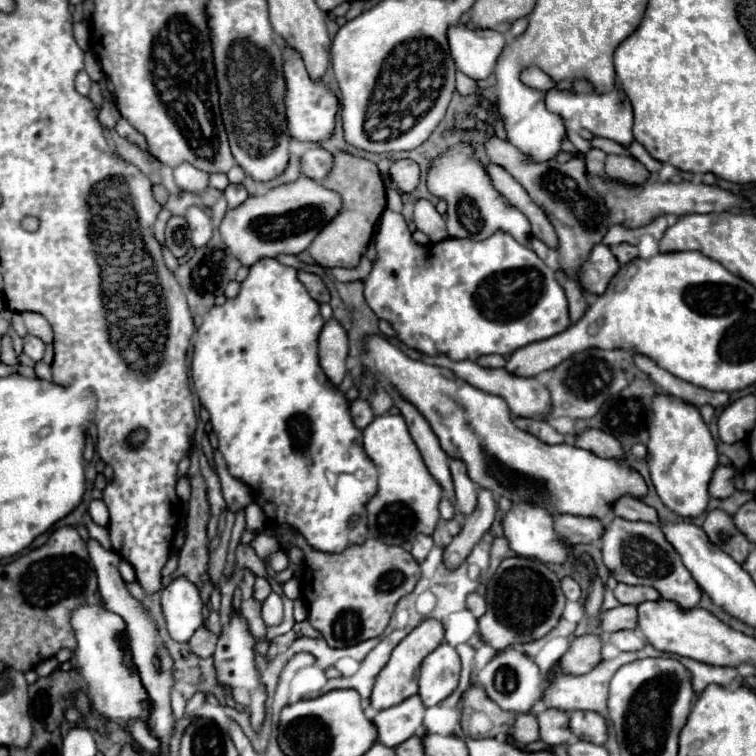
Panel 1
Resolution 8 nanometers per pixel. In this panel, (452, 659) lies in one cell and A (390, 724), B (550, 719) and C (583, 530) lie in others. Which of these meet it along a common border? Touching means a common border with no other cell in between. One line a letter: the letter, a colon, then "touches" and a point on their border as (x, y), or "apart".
A: touches (421, 700)
B: apart
C: apart

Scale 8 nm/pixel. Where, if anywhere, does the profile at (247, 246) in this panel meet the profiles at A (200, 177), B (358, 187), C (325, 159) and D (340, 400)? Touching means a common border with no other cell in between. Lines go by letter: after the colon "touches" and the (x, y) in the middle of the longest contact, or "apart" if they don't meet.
A: apart
B: touches (334, 217)
C: touches (312, 179)
D: touches (260, 259)

